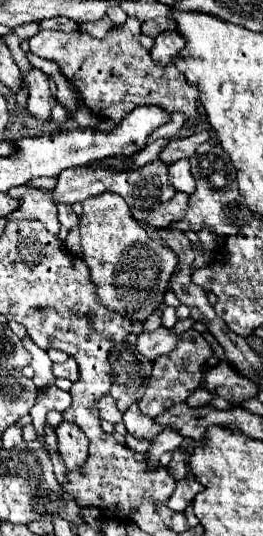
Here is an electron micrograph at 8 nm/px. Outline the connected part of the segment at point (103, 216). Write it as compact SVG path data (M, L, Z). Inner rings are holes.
M103 192L83 202L79 228L83 238L83 260L89 266L91 282L97 288L95 296L101 306L131 322L145 322L165 302L169 278L177 266L173 250L159 240L151 240L141 224L129 214L125 200L113 192Z

